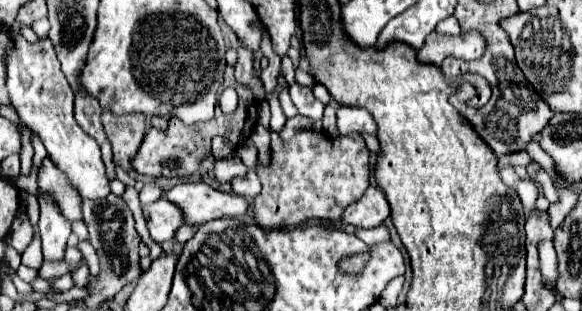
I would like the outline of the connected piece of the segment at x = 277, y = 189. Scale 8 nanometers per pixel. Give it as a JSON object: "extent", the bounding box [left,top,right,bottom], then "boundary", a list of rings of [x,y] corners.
{"extent":[254,103,370,229],"boundary":[[[258,103],[258,123],[270,131],[270,163],[264,167],[256,163],[258,177],[262,181],[262,191],[254,199],[256,221],[260,227],[278,229],[282,225],[298,225],[306,219],[328,219],[340,221],[346,207],[362,197],[368,189],[370,167],[368,149],[364,139],[356,135],[340,135],[332,139],[326,131],[316,133],[312,129],[298,131],[292,141],[282,141],[280,133],[270,129],[270,107],[268,103]]]}

